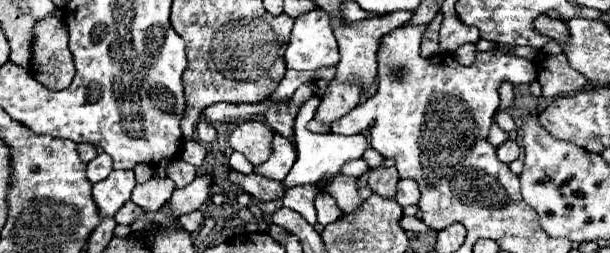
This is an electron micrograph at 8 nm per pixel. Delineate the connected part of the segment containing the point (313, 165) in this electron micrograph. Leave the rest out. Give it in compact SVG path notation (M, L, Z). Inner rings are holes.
M313 94L311 100L307 100L295 118L295 142L297 142L297 162L293 164L287 178L281 182L283 188L299 186L299 184L317 184L325 174L339 174L341 166L347 160L361 158L363 152L369 148L367 138L363 134L353 136L337 136L337 134L313 134L307 130L307 120L313 116L313 102L321 102L319 94Z

